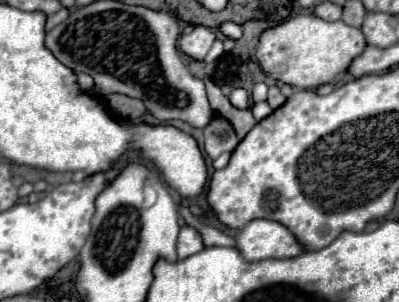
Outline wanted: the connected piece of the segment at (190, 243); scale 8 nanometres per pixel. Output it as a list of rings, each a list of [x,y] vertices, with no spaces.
[[[182,226],[178,234],[178,258],[182,260],[186,256],[192,256],[194,252],[200,252],[202,248],[204,244],[198,230],[194,230],[192,226]]]

